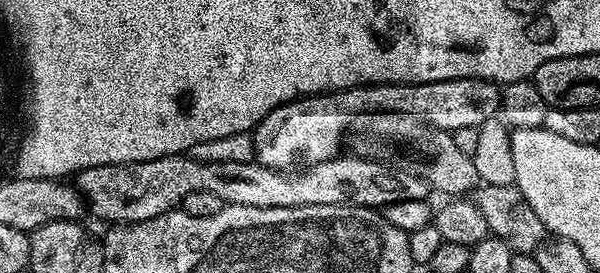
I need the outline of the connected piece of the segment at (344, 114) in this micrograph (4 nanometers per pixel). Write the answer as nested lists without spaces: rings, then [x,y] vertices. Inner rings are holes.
[[[456,78],[442,82],[374,84],[352,90],[306,96],[276,106],[252,131],[256,161],[272,170],[296,170],[338,157],[345,129],[366,112],[410,114],[429,126],[450,132],[467,126],[481,126],[501,109],[498,83],[484,78]]]

